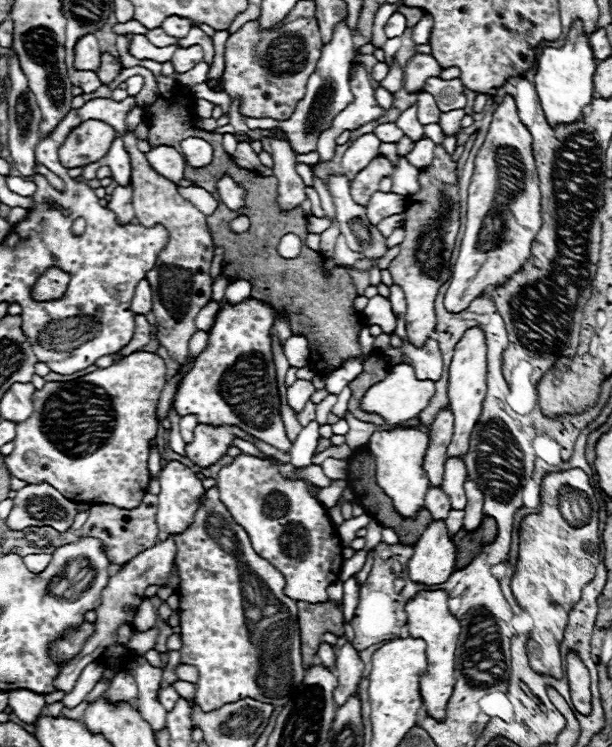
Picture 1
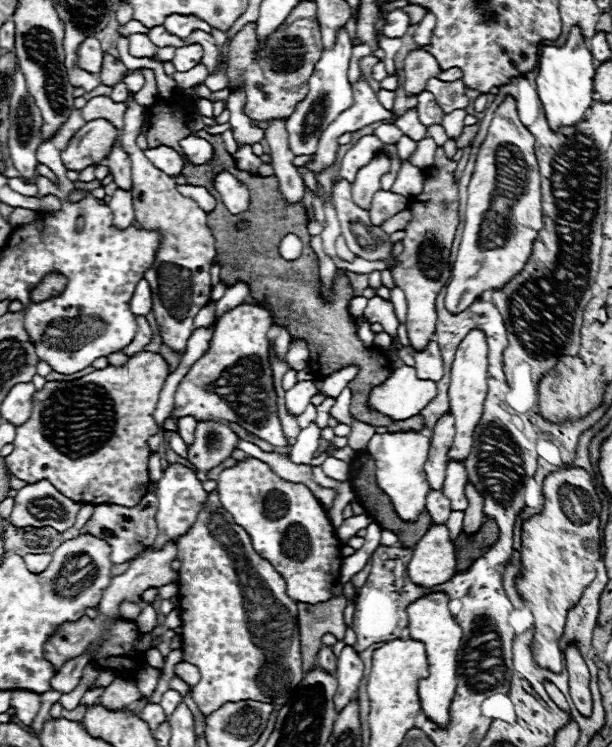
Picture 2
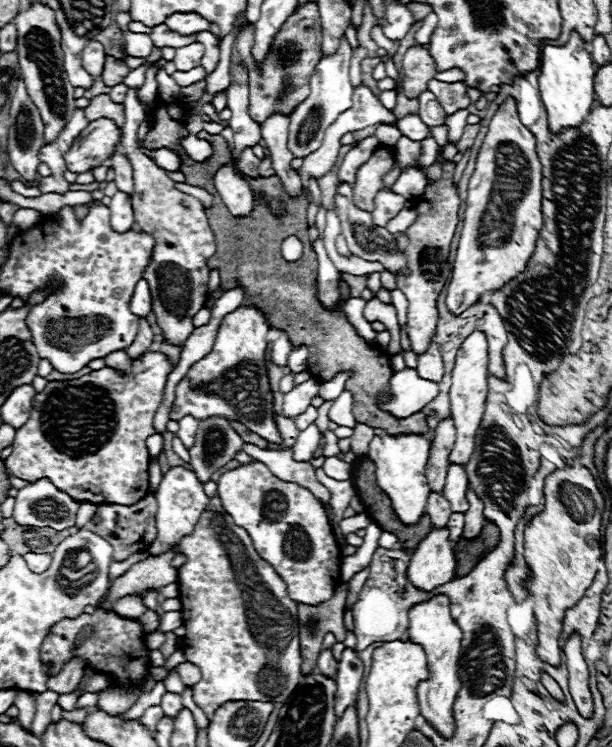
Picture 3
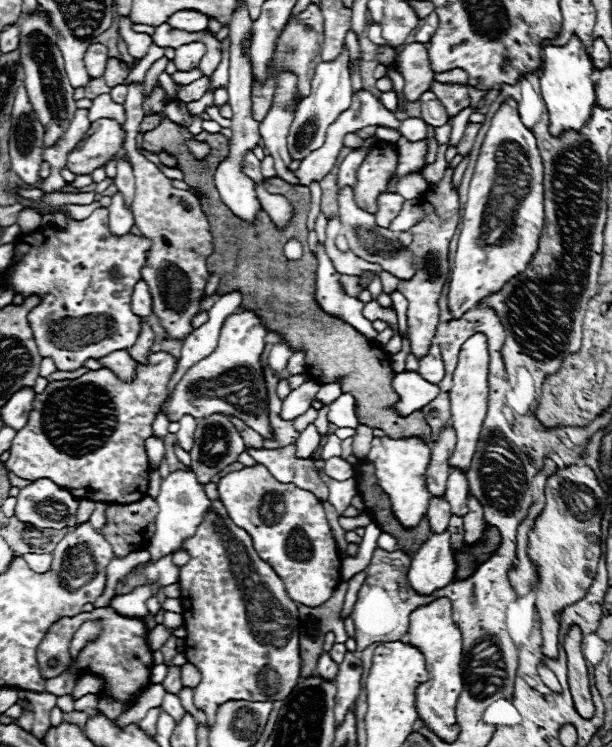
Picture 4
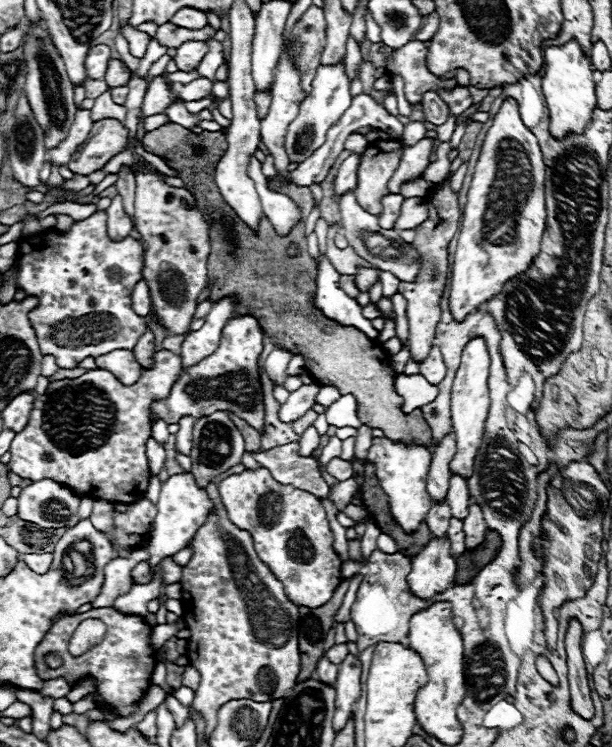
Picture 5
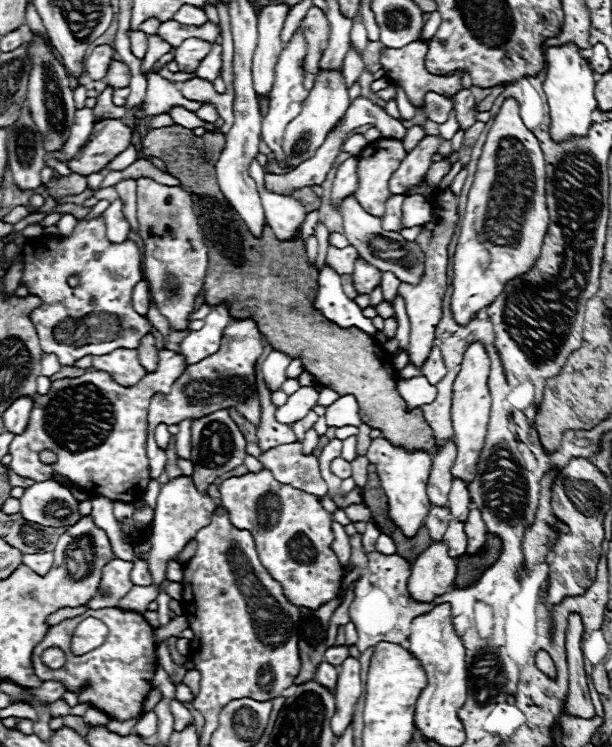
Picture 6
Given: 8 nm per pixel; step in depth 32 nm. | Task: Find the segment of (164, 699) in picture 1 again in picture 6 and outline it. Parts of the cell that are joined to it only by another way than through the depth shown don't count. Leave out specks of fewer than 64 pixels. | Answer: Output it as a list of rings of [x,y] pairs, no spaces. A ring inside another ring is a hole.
[[[176,698],[170,700],[170,710],[174,716],[174,730],[184,730],[190,722],[194,722],[190,710],[184,704],[180,704]]]

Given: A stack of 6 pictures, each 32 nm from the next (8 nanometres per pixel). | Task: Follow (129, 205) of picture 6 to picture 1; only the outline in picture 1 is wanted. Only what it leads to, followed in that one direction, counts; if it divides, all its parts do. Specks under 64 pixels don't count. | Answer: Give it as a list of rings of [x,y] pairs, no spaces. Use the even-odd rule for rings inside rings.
[[[120,136],[114,138],[108,154],[100,160],[100,164],[108,166],[112,170],[112,178],[120,186],[126,186],[130,182],[130,158],[128,158],[128,152],[124,150],[124,142]]]

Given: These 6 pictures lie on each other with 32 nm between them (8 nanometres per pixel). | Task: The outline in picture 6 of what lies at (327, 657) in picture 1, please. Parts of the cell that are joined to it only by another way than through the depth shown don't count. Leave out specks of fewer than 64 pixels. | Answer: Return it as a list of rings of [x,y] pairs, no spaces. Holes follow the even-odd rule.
[[[322,660],[320,666],[318,666],[318,670],[316,670],[314,680],[320,682],[320,684],[324,684],[326,688],[334,690],[336,688],[336,680],[338,680],[338,668],[332,666],[332,664],[328,664],[326,660]]]

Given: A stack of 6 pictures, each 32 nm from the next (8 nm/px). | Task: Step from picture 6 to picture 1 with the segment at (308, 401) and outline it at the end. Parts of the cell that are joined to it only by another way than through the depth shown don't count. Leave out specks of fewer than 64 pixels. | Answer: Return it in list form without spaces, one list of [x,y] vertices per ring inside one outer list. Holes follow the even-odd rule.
[[[296,380],[290,388],[288,388],[288,394],[286,394],[286,398],[288,398],[288,404],[296,410],[296,412],[300,412],[302,408],[304,408],[304,404],[310,400],[310,396],[314,394],[314,386],[312,386],[312,382],[310,380]]]

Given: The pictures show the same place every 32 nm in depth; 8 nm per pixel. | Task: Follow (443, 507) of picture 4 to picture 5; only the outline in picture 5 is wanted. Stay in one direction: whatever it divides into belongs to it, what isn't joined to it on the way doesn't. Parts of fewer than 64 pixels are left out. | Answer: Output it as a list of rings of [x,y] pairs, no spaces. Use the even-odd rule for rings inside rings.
[[[432,500],[432,506],[430,506],[428,516],[426,516],[426,524],[428,524],[432,536],[444,536],[446,530],[448,530],[448,520],[450,518],[452,518],[450,506],[446,502],[440,504],[440,502]]]

